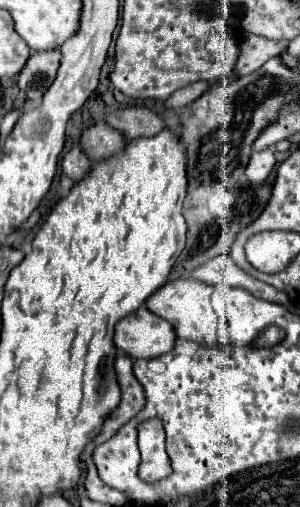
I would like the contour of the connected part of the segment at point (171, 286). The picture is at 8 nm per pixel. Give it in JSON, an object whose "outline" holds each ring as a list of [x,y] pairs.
{"outline":[[[169,279],[145,301],[145,307],[157,317],[169,321],[177,337],[203,345],[215,345],[219,339],[219,329],[217,329],[217,317],[211,307],[211,293],[213,287],[207,283],[195,279]]]}

